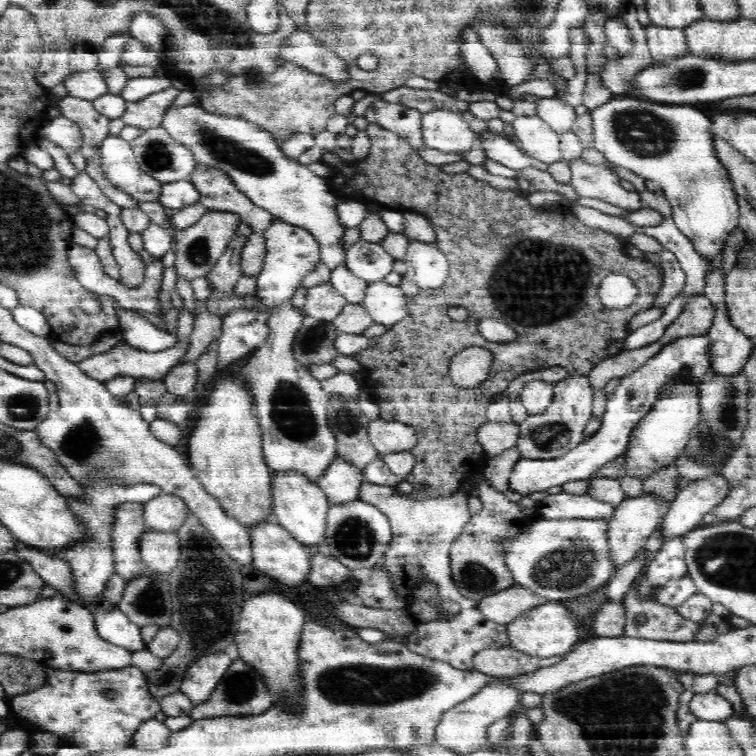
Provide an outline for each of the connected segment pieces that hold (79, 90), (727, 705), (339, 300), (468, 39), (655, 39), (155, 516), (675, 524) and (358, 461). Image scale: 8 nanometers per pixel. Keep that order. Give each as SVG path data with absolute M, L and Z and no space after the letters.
M98 68L91 71L74 72L66 80L62 80L62 83L64 83L68 95L79 99L92 101L100 98L102 94L108 93L106 80Z
M714 692L696 693L690 702L690 711L699 720L709 722L725 721L735 716L732 704L722 695Z
M331 281L309 288L303 313L322 321L334 321L344 309L347 301L334 288Z
M471 30L462 32L462 40L465 40L461 45L462 57L472 68L474 75L480 79L480 83L489 83L490 79L493 81L497 77L499 68L490 49L480 43Z
M646 26L647 45L655 62L666 63L688 55L686 35L683 28Z
M161 493L144 503L145 528L154 532L176 532L191 513L182 497Z
M708 475L680 488L662 522L662 541L680 537L701 525L702 517L714 510L728 494L730 485L723 475Z
M336 394L327 396L326 414L330 431L337 440L337 457L358 471L365 471L372 460L381 456L369 439L368 418L355 399L344 399Z

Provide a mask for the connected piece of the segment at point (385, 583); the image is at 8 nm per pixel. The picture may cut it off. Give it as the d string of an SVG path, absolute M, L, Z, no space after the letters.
M382 562L374 564L370 568L368 580L358 582L356 594L366 607L409 610L409 604L406 603L406 599L399 598L395 594L394 586L391 584L392 581Z

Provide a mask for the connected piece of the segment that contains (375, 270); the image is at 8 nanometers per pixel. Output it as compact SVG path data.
M360 240L350 246L345 254L345 265L368 284L382 280L392 272L394 258L384 250L381 243Z

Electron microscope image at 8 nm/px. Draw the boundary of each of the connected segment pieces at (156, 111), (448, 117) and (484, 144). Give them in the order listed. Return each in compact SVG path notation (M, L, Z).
M166 87L136 102L127 101L126 112L120 116L125 125L137 126L142 130L162 123L166 108L176 100L178 89Z
M431 110L422 113L423 142L440 152L468 152L475 147L477 134L468 126L462 113L452 110Z
M482 135L478 138L477 147L484 150L489 160L498 162L512 170L522 172L523 169L534 167L547 171L548 165L518 149L510 139L500 135Z

